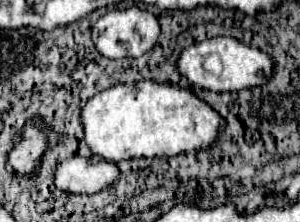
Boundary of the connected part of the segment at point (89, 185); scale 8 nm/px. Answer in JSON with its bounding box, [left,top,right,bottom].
[54,155,118,193]

